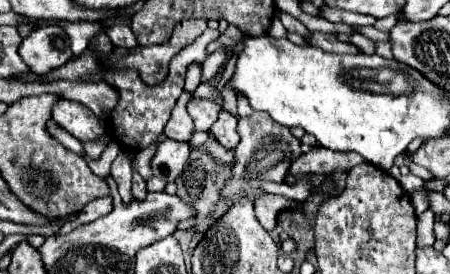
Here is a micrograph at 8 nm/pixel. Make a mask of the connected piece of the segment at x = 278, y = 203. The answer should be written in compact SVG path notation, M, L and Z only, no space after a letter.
M264 193L264 195L260 195L254 203L255 215L258 217L258 221L260 221L262 227L272 229L274 223L276 223L278 213L280 213L284 207L288 207L288 205L294 205L294 201L284 199L282 195Z

